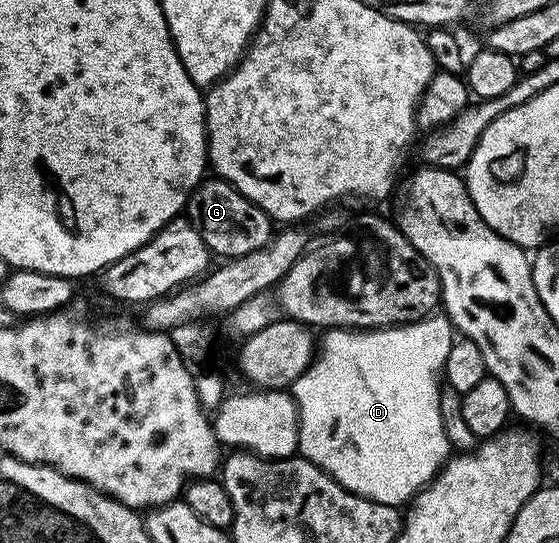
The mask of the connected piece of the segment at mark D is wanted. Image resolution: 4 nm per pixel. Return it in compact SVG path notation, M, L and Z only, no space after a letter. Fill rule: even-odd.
M432 313L427 318L400 323L398 327L377 327L374 329L331 329L321 339L321 350L294 384L289 388L290 394L298 407L299 444L298 454L317 465L326 475L331 475L341 486L357 493L366 499L384 503L390 507L410 504L422 487L427 486L438 475L443 464L452 454L453 448L445 437L445 429L441 425L441 409L439 408L439 392L441 390L441 369L445 365L445 357L449 357L449 349L453 342L453 328L450 319L443 313Z

